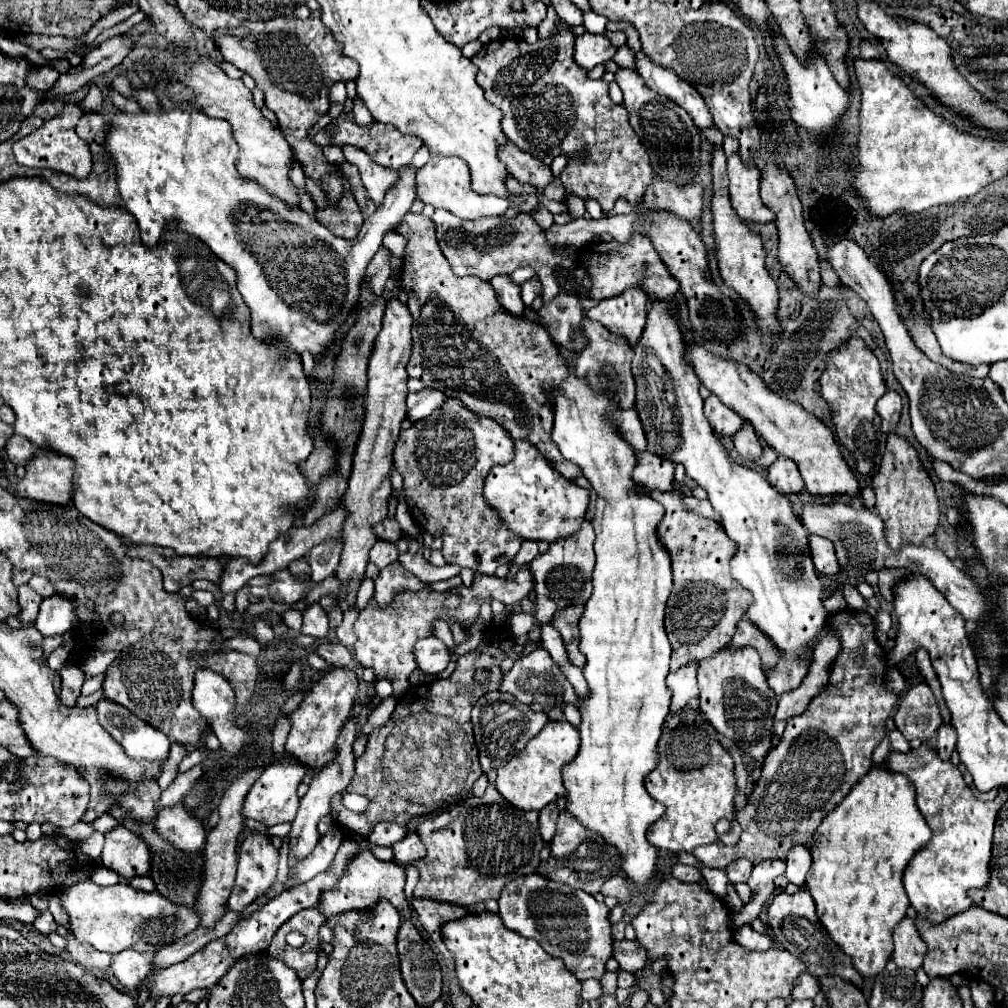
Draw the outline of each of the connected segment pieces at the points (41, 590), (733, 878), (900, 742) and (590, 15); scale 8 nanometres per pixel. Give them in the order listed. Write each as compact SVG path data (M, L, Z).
M32 576L28 584L30 584L40 596L44 596L44 598L48 598L48 596L52 596L52 594L56 592L56 590L54 590L54 584L48 582L44 576Z
M738 858L738 860L734 860L732 864L726 866L726 874L728 874L728 880L732 884L746 882L750 878L750 872L752 872L752 862L746 860L746 858Z
M894 728L894 730L886 730L886 738L890 740L890 750L896 752L910 752L910 744L906 742L906 738Z
M588 10L588 12L582 12L582 26L588 30L588 32L592 32L592 34L604 34L604 30L606 30L606 24L608 24L608 20L604 18L604 16L598 16L596 12L592 12L592 10Z

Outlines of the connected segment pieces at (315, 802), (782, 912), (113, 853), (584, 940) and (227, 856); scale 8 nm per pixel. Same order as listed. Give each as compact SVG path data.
M350 718L338 738L338 756L332 764L328 764L326 768L322 768L314 780L310 782L310 788L306 792L306 796L300 800L300 808L298 808L298 814L292 822L292 830L290 830L290 856L288 856L288 864L294 866L298 860L306 858L314 846L318 844L320 840L320 834L316 830L316 824L320 822L320 818L328 816L330 814L330 800L334 794L338 792L344 792L344 788L350 784L352 776L354 776L354 754L352 754L352 742L354 742L354 718Z
M800 888L794 894L780 892L778 896L774 896L774 900L768 906L768 930L770 930L770 936L782 948L786 948L790 954L798 956L806 964L806 968L812 976L816 976L816 978L818 976L840 976L844 980L850 980L858 988L862 988L864 980L862 980L862 976L858 976L858 972L854 972L850 956L846 956L834 944L834 940L824 932L822 924L818 922L814 900L812 900L810 892L806 892L806 888Z
M116 826L114 830L104 834L104 850L102 850L102 866L114 870L118 876L130 880L132 876L148 876L150 868L150 850L148 844L140 840L140 836L130 830Z
M520 876L506 884L500 896L500 918L506 928L524 938L536 940L550 956L562 958L566 968L584 982L588 978L600 980L606 972L606 960L612 956L612 932L608 922L608 906L596 902L594 896L572 890L566 884L552 882L544 876Z
M248 768L238 780L234 780L230 784L230 788L224 792L224 798L218 806L218 812L220 812L220 822L214 830L210 830L208 838L206 838L206 846L204 846L204 858L206 858L206 880L204 880L204 886L198 894L198 900L196 900L196 910L202 914L202 926L210 928L214 926L222 914L224 914L224 906L226 906L226 900L230 896L230 890L234 886L234 878L236 878L236 842L238 842L238 834L242 830L242 802L250 790L250 786L254 784L254 780L262 774L262 768Z

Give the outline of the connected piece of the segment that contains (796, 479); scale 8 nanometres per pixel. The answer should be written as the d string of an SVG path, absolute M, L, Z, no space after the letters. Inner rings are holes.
M782 456L768 468L768 482L784 494L798 494L800 490L804 490L804 480L796 464L790 458Z

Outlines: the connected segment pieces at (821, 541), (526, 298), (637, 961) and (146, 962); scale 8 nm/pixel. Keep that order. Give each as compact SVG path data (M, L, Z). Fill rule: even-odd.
M810 534L810 556L820 576L834 576L840 572L840 564L836 560L834 546L830 546L830 540Z
M534 276L534 278L530 278L530 280L526 280L520 288L522 288L520 296L522 296L522 302L524 302L526 306L532 306L534 298L536 298L538 294L542 294L542 284L538 282L538 278L536 278L536 276Z
M636 940L614 942L614 958L618 960L620 970L626 970L626 972L640 972L640 970L646 970L648 966L648 954Z
M134 950L120 952L112 956L112 972L120 986L134 990L140 988L152 972L152 956L154 954L138 954Z

